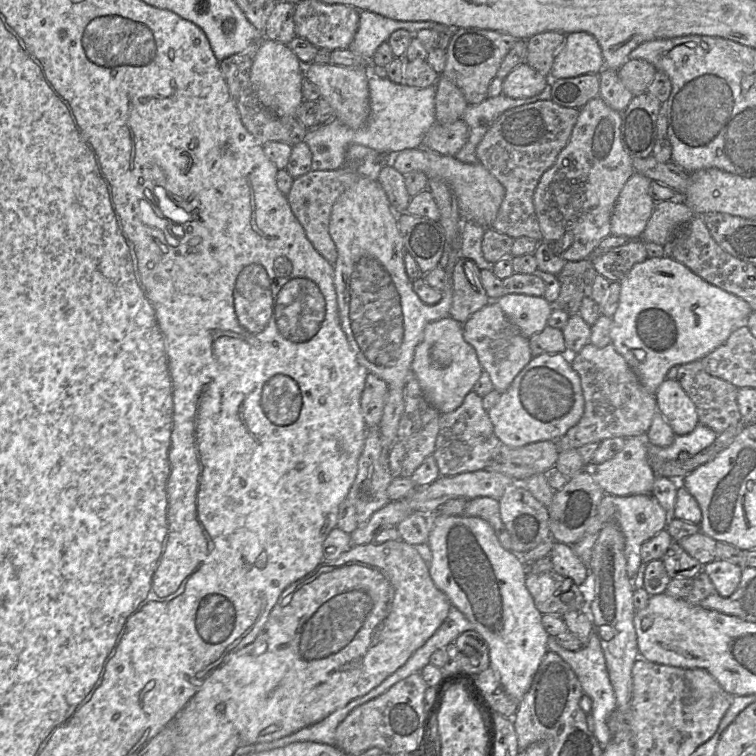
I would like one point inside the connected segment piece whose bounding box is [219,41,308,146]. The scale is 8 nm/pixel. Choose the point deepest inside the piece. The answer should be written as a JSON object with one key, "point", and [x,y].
{"point":[266,126]}

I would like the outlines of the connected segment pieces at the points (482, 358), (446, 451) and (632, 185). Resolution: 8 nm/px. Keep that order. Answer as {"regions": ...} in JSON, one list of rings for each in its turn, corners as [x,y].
{"regions":[[[[495,301],[469,317],[463,324],[463,338],[475,349],[483,371],[488,373],[494,389],[499,393],[509,388],[514,378],[533,357],[529,339],[506,317]]],[[[473,390],[454,411],[441,414],[436,438],[434,456],[440,477],[452,477],[461,473],[483,470],[494,450],[501,445],[487,411],[483,409],[482,398]]],[[[634,172],[622,188],[611,216],[611,234],[641,239],[655,207],[650,194],[652,180]]]]}

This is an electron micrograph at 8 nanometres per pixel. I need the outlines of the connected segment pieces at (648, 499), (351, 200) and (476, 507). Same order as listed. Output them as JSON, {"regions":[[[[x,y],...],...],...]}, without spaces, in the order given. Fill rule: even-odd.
{"regions":[[[[605,494],[601,499],[596,514],[591,518],[590,525],[585,531],[582,538],[574,543],[572,546],[576,555],[581,559],[586,568],[590,572],[590,561],[592,556],[592,549],[595,541],[598,538],[602,527],[608,522],[616,522],[621,528],[625,537],[625,557],[627,560],[626,570],[628,577],[635,579],[641,559],[642,544],[652,538],[656,533],[666,528],[670,520],[668,512],[659,504],[653,495],[629,495],[629,496],[615,496]]],[[[360,176],[356,183],[337,199],[332,207],[329,233],[337,249],[337,261],[333,266],[339,318],[350,348],[358,362],[369,373],[383,379],[388,388],[404,388],[412,376],[414,350],[423,339],[425,326],[449,317],[453,297],[452,274],[448,275],[448,285],[437,304],[428,305],[421,301],[405,270],[405,247],[398,227],[398,215],[392,209],[377,179]]],[[[478,497],[467,500],[462,513],[466,517],[479,517],[490,524],[500,544],[507,551],[513,550],[511,536],[500,517],[499,500],[490,497]]]]}

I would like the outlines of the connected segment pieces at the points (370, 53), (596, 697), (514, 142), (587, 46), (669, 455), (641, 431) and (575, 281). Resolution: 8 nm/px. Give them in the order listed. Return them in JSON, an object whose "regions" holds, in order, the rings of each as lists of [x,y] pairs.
{"regions":[[[[360,11],[359,27],[348,49],[365,59],[372,60],[378,47],[387,42],[391,34],[399,29],[407,30],[414,35],[426,29],[453,35],[459,28],[431,21],[397,21],[370,11]]],[[[594,625],[588,643],[579,651],[564,649],[555,641],[554,637],[555,636],[549,635],[547,649],[548,651],[557,653],[567,664],[569,664],[580,682],[583,693],[592,699],[592,713],[587,715],[588,726],[599,743],[602,746],[606,746],[612,739],[608,720],[612,712],[616,709],[617,703],[614,689],[609,679],[605,656],[599,637],[594,630]]],[[[551,100],[509,109],[491,124],[477,145],[479,162],[503,185],[504,199],[491,225],[493,230],[514,239],[528,237],[542,242],[542,232],[533,196],[542,175],[551,168],[568,144],[580,109],[561,107]]],[[[573,32],[565,36],[549,77],[556,80],[599,74],[604,67],[604,57],[595,37],[587,32]]],[[[698,423],[690,433],[680,436],[675,435],[673,443],[667,447],[648,443],[649,456],[655,456],[662,460],[676,460],[682,451],[695,456],[709,447],[716,440],[717,436],[718,434],[713,429]]],[[[588,343],[569,357],[572,368],[580,377],[585,408],[580,421],[555,441],[559,453],[614,437],[645,436],[658,411],[655,394],[645,388],[615,347],[609,344],[598,348]]],[[[589,259],[566,262],[558,274],[560,292],[554,308],[564,311],[569,316],[578,314],[582,300],[591,297],[597,275]]]]}

